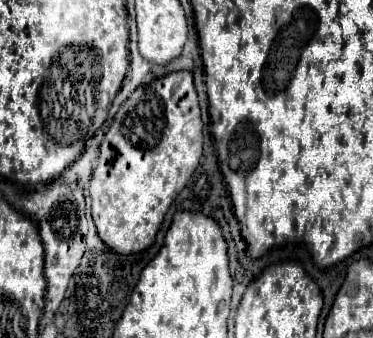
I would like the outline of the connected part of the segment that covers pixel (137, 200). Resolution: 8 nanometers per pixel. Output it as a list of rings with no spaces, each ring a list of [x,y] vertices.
[[[174,71],[174,73],[168,73],[164,77],[158,77],[154,79],[152,83],[144,85],[144,87],[138,87],[124,103],[122,107],[118,109],[110,129],[106,131],[104,135],[104,141],[100,145],[100,157],[98,157],[98,165],[92,173],[92,181],[90,181],[90,199],[92,199],[92,217],[94,217],[94,223],[96,223],[96,229],[98,229],[98,235],[100,239],[116,253],[120,255],[132,255],[132,253],[140,253],[144,249],[148,249],[156,237],[156,231],[160,229],[162,225],[162,219],[170,207],[170,203],[176,199],[176,195],[184,189],[184,185],[188,183],[188,179],[192,177],[194,169],[198,167],[200,163],[200,157],[202,157],[202,117],[200,117],[200,105],[198,105],[198,95],[196,95],[196,89],[194,89],[194,79],[192,79],[192,73],[190,71]]]

